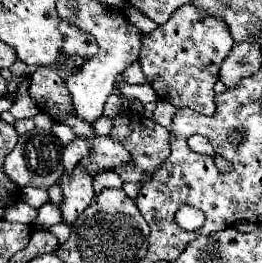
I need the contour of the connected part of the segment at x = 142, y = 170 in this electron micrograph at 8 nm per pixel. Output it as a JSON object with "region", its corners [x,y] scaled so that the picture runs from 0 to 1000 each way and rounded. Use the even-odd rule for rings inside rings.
{"region":[[[473,426],[435,449],[435,487],[420,510],[450,525],[511,601],[504,624],[450,639],[450,669],[473,692],[511,692],[511,700],[550,707],[588,669],[588,646],[603,646],[603,631],[618,631],[618,616],[649,593],[649,502],[557,441],[527,441],[519,456],[519,433]]]}

